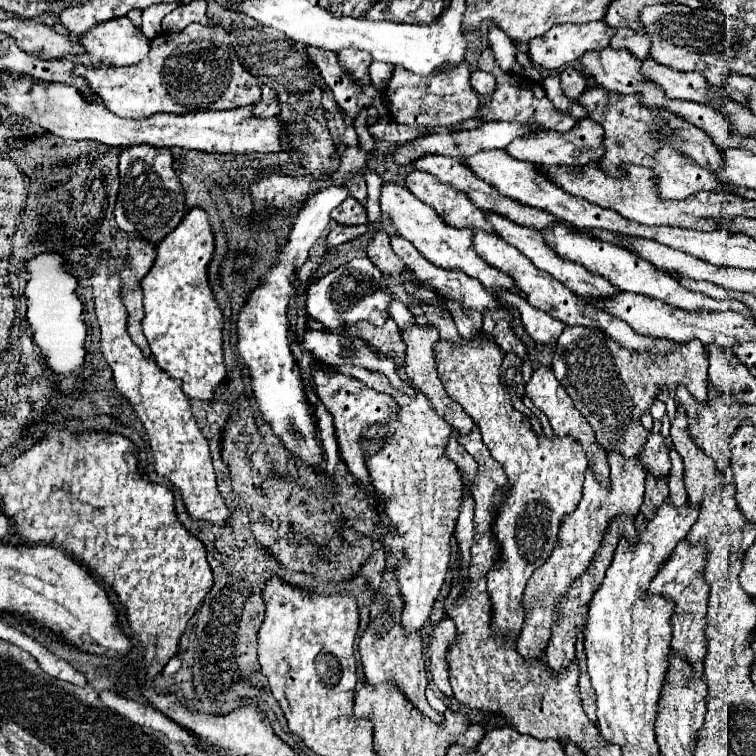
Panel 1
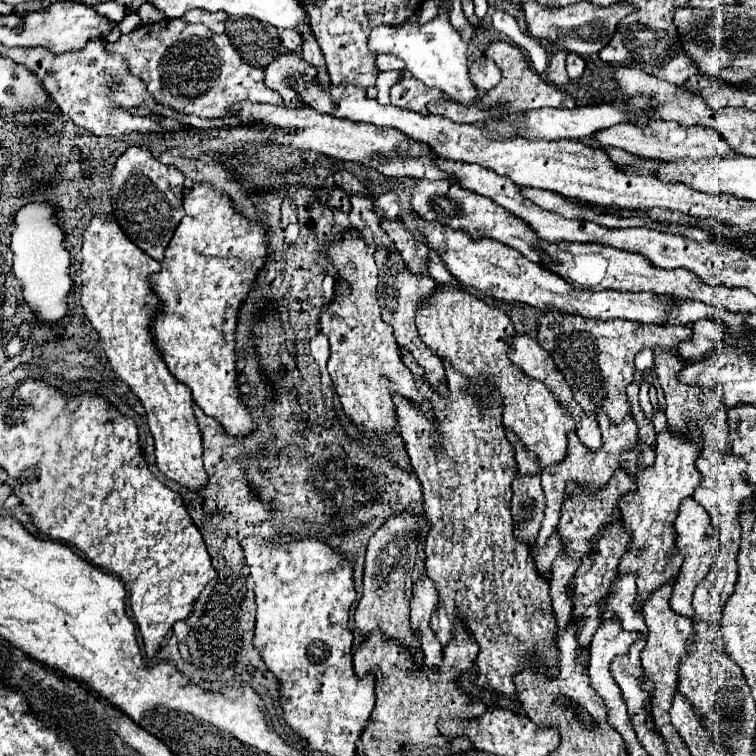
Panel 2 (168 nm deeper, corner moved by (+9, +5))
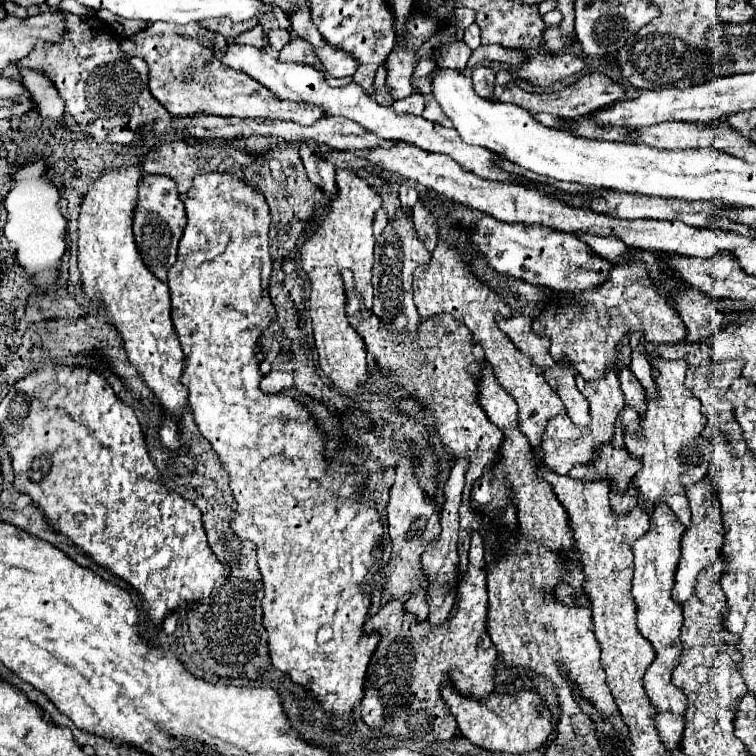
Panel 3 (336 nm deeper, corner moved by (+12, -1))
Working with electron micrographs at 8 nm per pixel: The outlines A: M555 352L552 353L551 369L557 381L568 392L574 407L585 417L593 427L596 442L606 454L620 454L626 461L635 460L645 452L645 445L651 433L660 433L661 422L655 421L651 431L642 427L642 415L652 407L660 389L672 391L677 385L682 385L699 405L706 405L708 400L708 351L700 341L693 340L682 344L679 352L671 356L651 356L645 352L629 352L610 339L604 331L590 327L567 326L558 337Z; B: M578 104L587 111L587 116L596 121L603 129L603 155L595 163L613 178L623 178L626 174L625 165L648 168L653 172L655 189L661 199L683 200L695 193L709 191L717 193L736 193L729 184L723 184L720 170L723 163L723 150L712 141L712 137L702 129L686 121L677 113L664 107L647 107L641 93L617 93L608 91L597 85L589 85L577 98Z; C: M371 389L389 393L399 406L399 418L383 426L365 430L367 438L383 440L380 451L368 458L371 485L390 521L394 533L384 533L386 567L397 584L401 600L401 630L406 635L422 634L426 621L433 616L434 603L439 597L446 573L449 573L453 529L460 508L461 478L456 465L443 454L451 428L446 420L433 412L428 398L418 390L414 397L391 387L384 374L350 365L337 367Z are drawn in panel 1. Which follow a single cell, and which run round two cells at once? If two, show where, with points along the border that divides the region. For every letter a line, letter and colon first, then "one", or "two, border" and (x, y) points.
A: one
B: one
C: one

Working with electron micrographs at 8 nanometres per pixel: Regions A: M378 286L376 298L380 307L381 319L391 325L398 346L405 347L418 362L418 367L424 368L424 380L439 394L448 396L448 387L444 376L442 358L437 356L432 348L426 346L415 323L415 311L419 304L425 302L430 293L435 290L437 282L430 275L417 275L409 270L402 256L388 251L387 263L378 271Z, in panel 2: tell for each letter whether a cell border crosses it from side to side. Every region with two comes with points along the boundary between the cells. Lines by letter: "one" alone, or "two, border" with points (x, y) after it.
A: one

